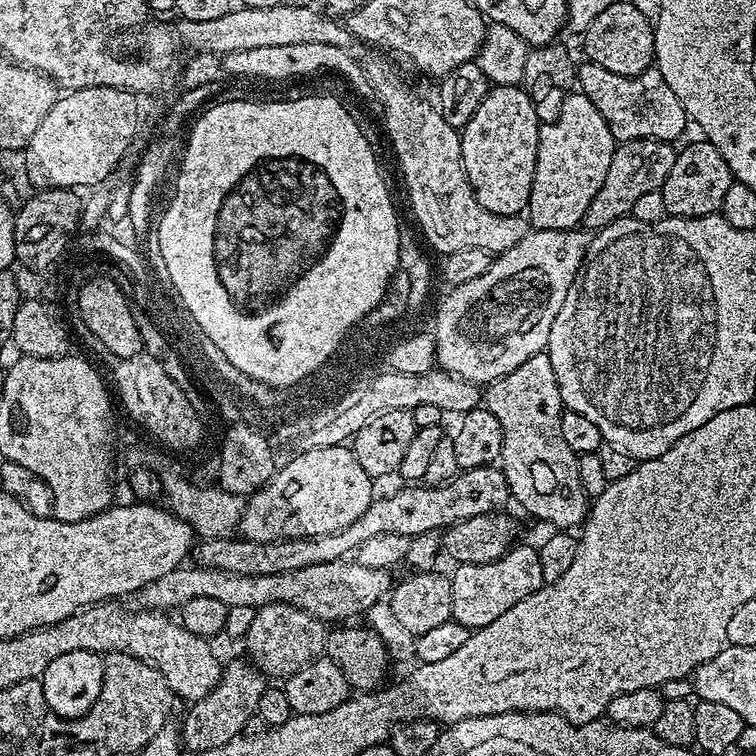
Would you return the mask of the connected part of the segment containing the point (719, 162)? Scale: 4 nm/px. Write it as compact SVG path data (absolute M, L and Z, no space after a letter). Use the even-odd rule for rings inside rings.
M697 138L677 151L674 166L670 174L666 174L666 182L660 188L662 202L666 202L666 210L670 216L682 218L698 218L710 216L721 211L723 199L734 181L730 166L726 166L726 158L718 154L709 140Z

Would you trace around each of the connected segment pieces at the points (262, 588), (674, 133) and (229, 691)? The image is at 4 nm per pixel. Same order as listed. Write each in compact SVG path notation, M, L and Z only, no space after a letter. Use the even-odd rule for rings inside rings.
M350 558L303 567L287 574L272 575L242 575L217 568L188 567L181 566L148 583L140 592L140 598L146 603L143 605L153 611L168 612L170 608L179 609L192 598L212 597L229 608L250 606L258 609L263 605L288 604L305 610L322 622L329 622L328 620L344 622L347 621L344 619L370 609L376 601L391 591L394 582L390 578L391 569L359 566Z
M591 62L581 63L578 68L578 88L590 102L594 102L594 110L602 114L602 118L610 126L612 137L618 142L625 140L667 140L676 142L676 139L684 132L684 127L689 127L690 121L688 115L684 112L682 102L678 102L678 94L666 86L666 78L655 66L647 68L642 74L637 76L623 76L614 74L606 70L606 66L598 66Z
M247 659L228 661L221 669L219 681L206 698L195 701L184 716L184 726L179 727L182 744L196 754L206 750L221 748L226 742L237 739L244 731L248 718L255 715L258 700L268 686L267 679L258 668Z

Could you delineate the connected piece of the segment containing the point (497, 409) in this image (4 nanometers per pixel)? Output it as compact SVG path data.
M547 351L526 358L518 370L510 370L510 374L491 381L483 389L482 404L502 426L498 464L508 483L511 499L517 500L530 515L553 524L553 529L579 529L588 519L590 498L578 478L578 454L570 450L566 438L562 438L560 415L566 409Z

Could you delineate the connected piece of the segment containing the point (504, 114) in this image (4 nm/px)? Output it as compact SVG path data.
M501 84L489 87L486 98L482 98L482 106L474 110L474 118L470 118L470 122L466 122L460 132L464 173L474 190L474 198L478 198L480 205L490 210L490 214L518 216L527 209L530 190L534 186L534 166L538 156L541 123L536 113L536 103L529 98L523 87Z

